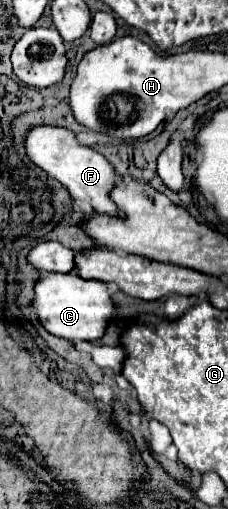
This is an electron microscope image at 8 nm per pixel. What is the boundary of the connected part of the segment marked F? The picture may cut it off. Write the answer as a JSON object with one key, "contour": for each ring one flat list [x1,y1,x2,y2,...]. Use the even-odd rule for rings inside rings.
{"contour":[[35,126,29,130,25,138,25,150,27,150,27,156,39,168,43,168,55,180,59,180,73,198,77,198,83,204,87,202,97,214,101,212,101,214,117,216,117,218,125,216,121,210,117,210,117,204,111,200,111,190,117,184,117,172,113,164,103,154,95,152,93,148,79,144,71,130,59,128,59,126]]}

